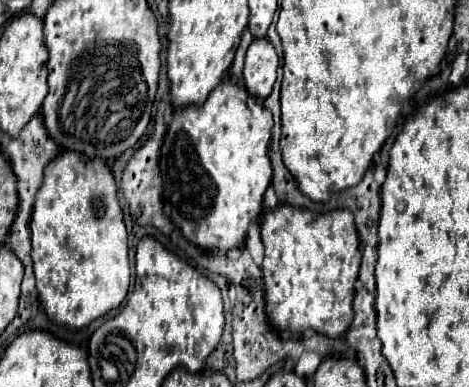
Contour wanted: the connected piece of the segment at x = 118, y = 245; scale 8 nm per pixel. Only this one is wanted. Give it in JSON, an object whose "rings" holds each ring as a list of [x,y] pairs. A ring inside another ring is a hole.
{"rings":[[[63,151],[55,159],[51,159],[51,163],[45,165],[43,183],[37,191],[31,217],[31,241],[31,257],[39,299],[47,315],[55,323],[67,325],[69,329],[85,327],[123,303],[131,281],[127,257],[127,229],[117,197],[115,179],[103,159],[89,159],[81,153]]]}

